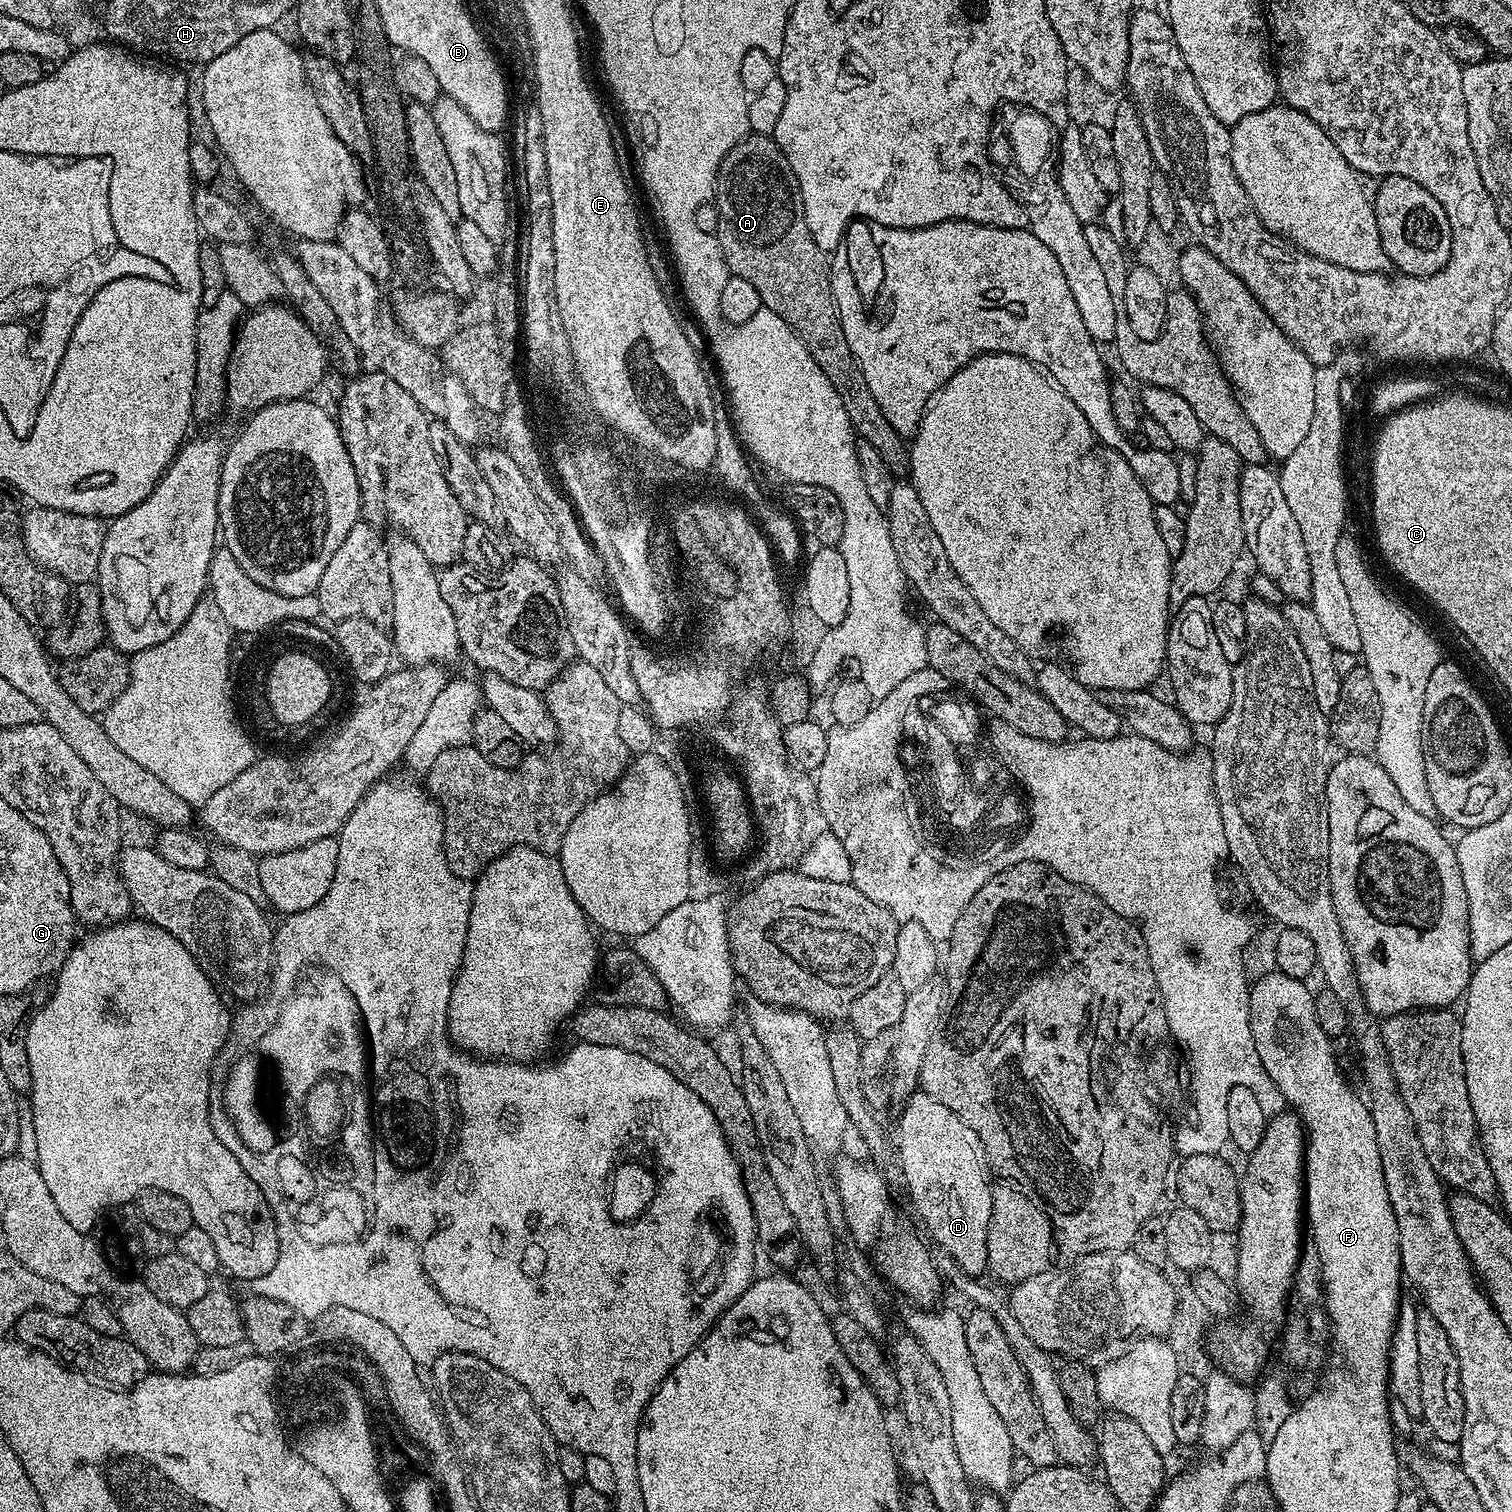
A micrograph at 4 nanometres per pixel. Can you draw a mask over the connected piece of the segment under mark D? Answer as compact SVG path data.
M917 1090L912 1093L911 1096L907 1097L903 1101L904 1109L900 1112L900 1125L896 1128L896 1140L894 1136L894 1152L895 1155L898 1157L898 1164L900 1160L900 1172L902 1175L904 1175L904 1184L906 1187L908 1187L908 1196L910 1199L912 1199L912 1208L914 1211L917 1212L918 1215L920 1215L920 1220L922 1223L925 1224L926 1227L928 1227L928 1232L930 1235L932 1235L931 1243L935 1245L937 1244L938 1247L940 1247L939 1251L943 1253L945 1256L949 1256L950 1258L954 1258L954 1262L956 1265L959 1266L960 1269L962 1269L968 1276L975 1276L977 1278L983 1277L985 1273L988 1272L988 1255L986 1254L986 1238L988 1237L988 1227L990 1226L990 1218L992 1217L992 1197L994 1195L994 1177L988 1167L988 1159L986 1158L986 1150L982 1146L982 1142L978 1138L978 1134L974 1134L974 1130L970 1130L970 1126L966 1126L966 1122L962 1122L962 1118L958 1118L958 1114L954 1110L950 1110L946 1106L942 1106L942 1102L938 1102L938 1098L930 1098L930 1094L926 1094L922 1090Z

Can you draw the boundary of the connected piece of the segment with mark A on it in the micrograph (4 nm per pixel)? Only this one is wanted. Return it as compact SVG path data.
M749 134L730 149L716 174L715 204L714 235L720 244L729 273L738 278L746 278L746 282L750 282L750 286L758 290L761 305L778 314L782 322L786 322L795 330L798 339L806 346L810 358L818 362L818 370L822 370L822 374L830 378L830 386L834 386L838 398L842 398L842 406L846 406L846 418L850 418L857 437L863 443L874 446L878 454L882 454L882 462L886 462L893 477L907 477L910 472L909 445L905 437L899 436L894 426L886 422L878 402L874 402L874 394L870 394L870 386L866 386L866 378L862 378L862 370L858 370L854 354L850 354L850 346L846 346L846 334L842 334L840 315L836 313L829 253L822 251L818 242L810 238L810 226L806 226L800 187L782 150L771 136Z

